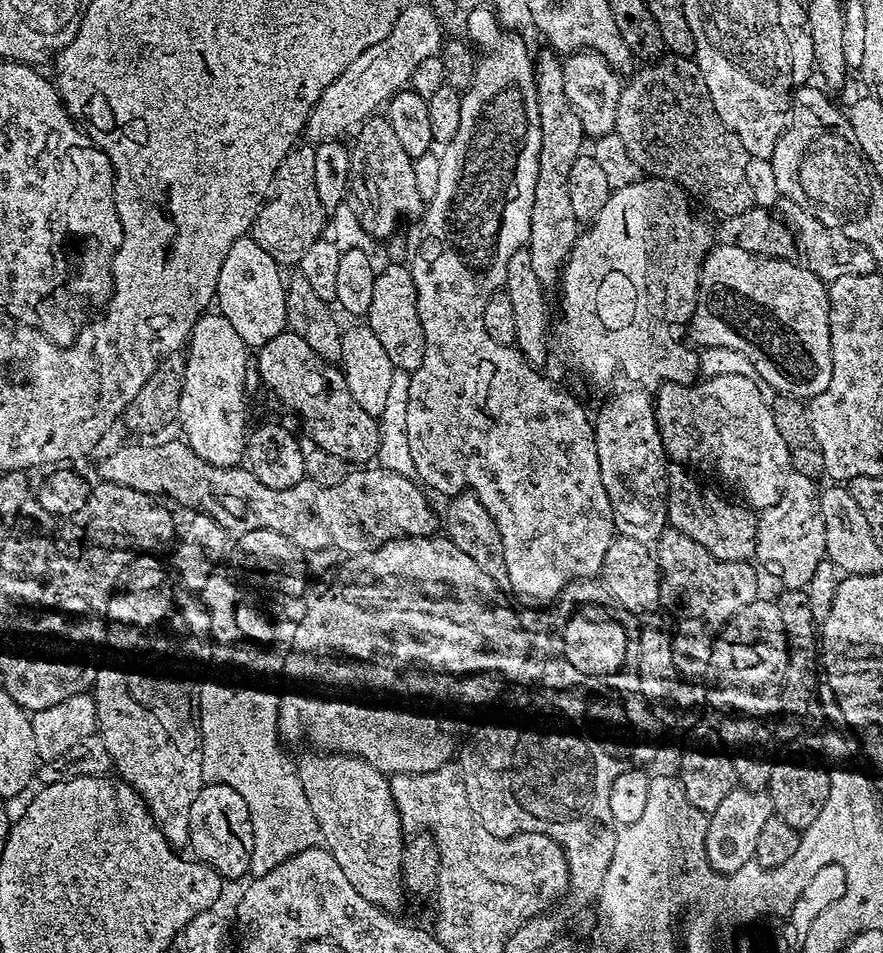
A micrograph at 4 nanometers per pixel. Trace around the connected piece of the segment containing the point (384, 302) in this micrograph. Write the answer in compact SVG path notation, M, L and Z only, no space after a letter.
M407 263L388 264L377 271L374 298L371 299L366 315L366 325L382 342L396 370L411 374L418 370L418 366L422 366L422 358L426 354L426 338L422 330L422 318L418 318L418 290Z

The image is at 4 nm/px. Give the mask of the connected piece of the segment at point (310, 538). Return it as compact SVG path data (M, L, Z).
M183 439L168 440L165 444L136 443L140 444L124 444L121 448L114 449L109 456L101 458L99 476L101 481L114 482L130 490L146 492L149 496L159 497L160 492L165 492L170 499L185 504L189 510L208 515L229 534L241 534L259 528L274 530L275 533L286 535L305 553L310 550L337 547L346 554L355 554L374 550L398 538L435 536L438 532L438 512L437 509L436 512L432 509L432 504L428 501L429 493L413 477L394 474L394 470L386 470L379 466L364 466L359 470L349 471L348 477L338 482L338 486L318 486L318 482L303 480L286 490L270 490L270 486L258 482L258 478L254 478L254 474L249 472L247 467L219 468L198 458Z

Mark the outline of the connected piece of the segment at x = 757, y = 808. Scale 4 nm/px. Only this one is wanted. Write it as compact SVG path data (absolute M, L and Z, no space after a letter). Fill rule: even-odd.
M739 786L732 788L726 798L708 816L706 830L706 854L710 866L725 874L742 870L742 866L753 863L756 858L758 834L766 823L766 818L773 815L772 800L767 791L755 792Z

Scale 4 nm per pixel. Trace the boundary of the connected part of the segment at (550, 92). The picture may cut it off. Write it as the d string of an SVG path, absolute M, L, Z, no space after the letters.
M547 51L534 60L538 114L542 118L542 150L538 158L538 183L534 186L534 207L530 210L530 238L526 251L530 254L534 274L538 274L538 282L542 282L545 289L552 290L557 287L564 263L568 261L568 255L574 250L582 231L581 221L574 218L570 203L570 170L585 151L586 137L570 102L566 102L561 57L555 51Z

